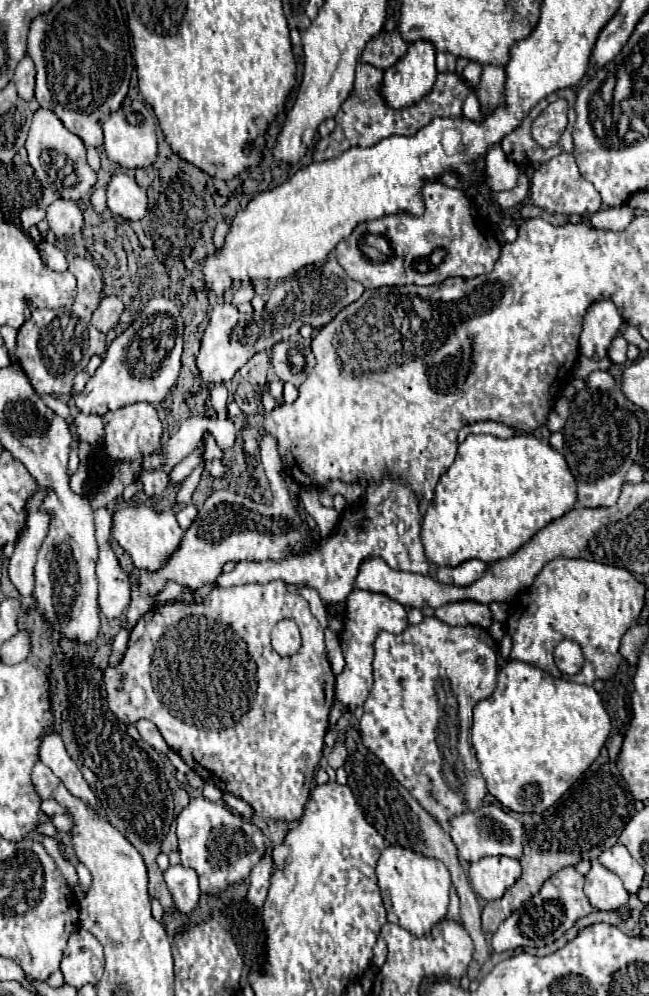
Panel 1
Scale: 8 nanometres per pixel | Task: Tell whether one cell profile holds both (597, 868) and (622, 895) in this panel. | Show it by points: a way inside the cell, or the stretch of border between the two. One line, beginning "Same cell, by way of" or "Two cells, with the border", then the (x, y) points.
Same cell, by way of (610, 880)

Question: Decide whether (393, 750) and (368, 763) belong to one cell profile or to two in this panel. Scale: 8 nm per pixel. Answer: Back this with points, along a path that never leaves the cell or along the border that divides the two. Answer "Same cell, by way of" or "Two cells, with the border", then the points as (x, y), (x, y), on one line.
Two cells, with the border (357, 727), (364, 746), (380, 759), (380, 762), (390, 770), (394, 778), (406, 790)

